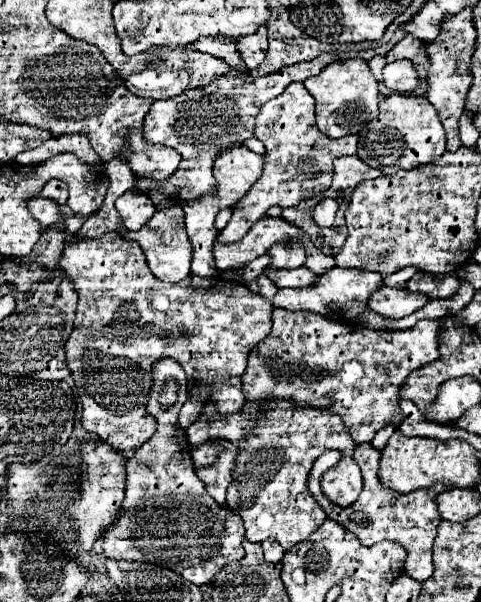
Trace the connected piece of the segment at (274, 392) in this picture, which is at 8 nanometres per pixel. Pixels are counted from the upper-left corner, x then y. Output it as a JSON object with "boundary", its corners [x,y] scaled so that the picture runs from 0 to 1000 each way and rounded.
{"boundary":[[[584,512],[568,515],[568,545],[547,561],[543,571],[518,585],[518,605],[505,621],[505,654],[509,668],[522,674],[551,674],[563,664],[597,664],[613,674],[647,674],[663,681],[684,681],[721,704],[721,714],[738,738],[771,734],[775,721],[796,708],[830,708],[838,701],[838,684],[830,678],[830,641],[842,635],[846,621],[863,611],[904,601],[913,588],[917,528],[871,532],[846,548],[771,548],[759,542],[713,538],[684,532],[667,522],[647,518],[597,518]]]}

